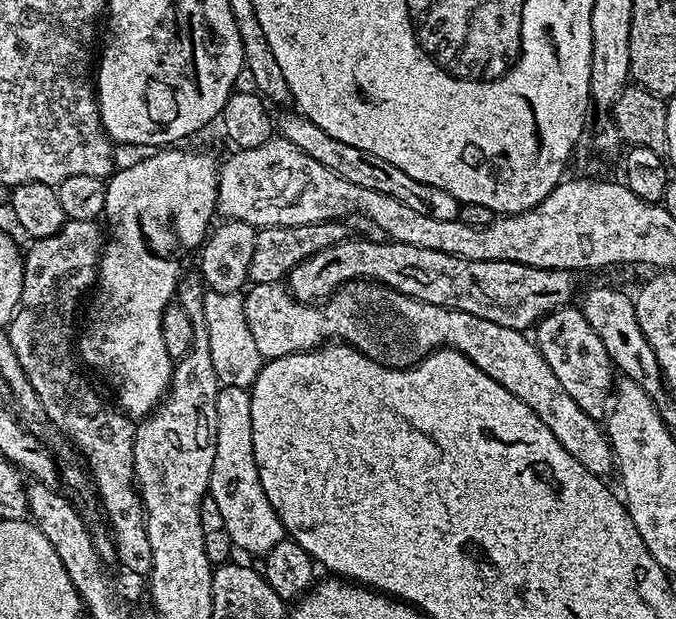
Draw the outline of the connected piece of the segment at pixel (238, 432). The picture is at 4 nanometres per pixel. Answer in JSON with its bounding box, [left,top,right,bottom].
[208,387,286,558]

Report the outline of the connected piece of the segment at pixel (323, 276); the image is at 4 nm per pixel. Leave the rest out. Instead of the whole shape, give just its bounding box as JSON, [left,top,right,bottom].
[286,238,577,329]

